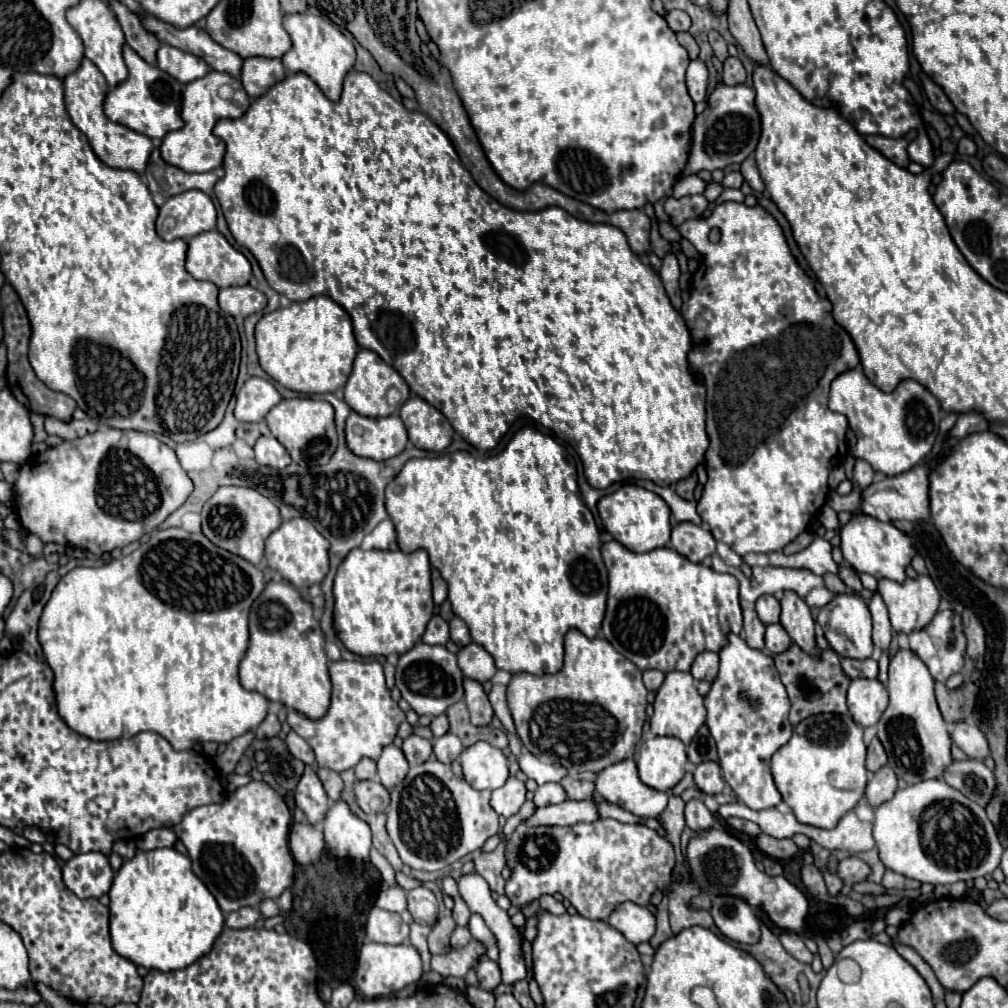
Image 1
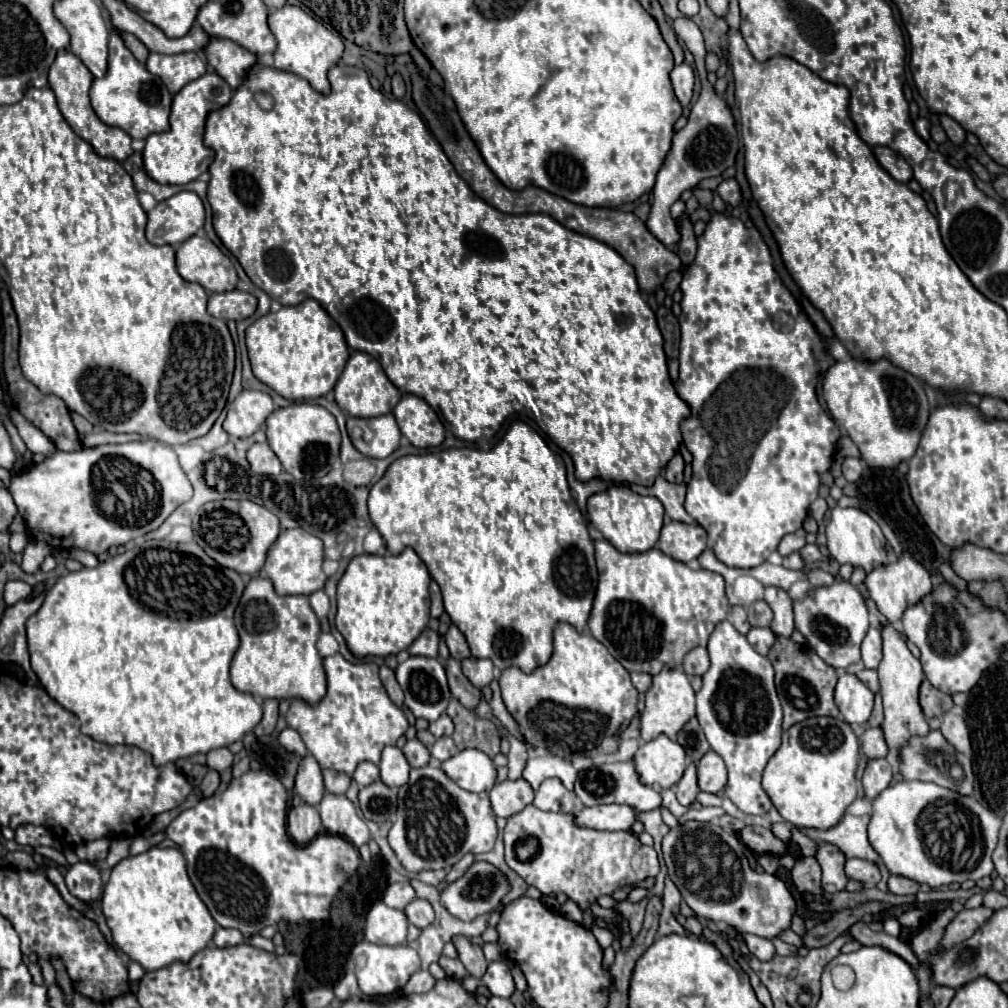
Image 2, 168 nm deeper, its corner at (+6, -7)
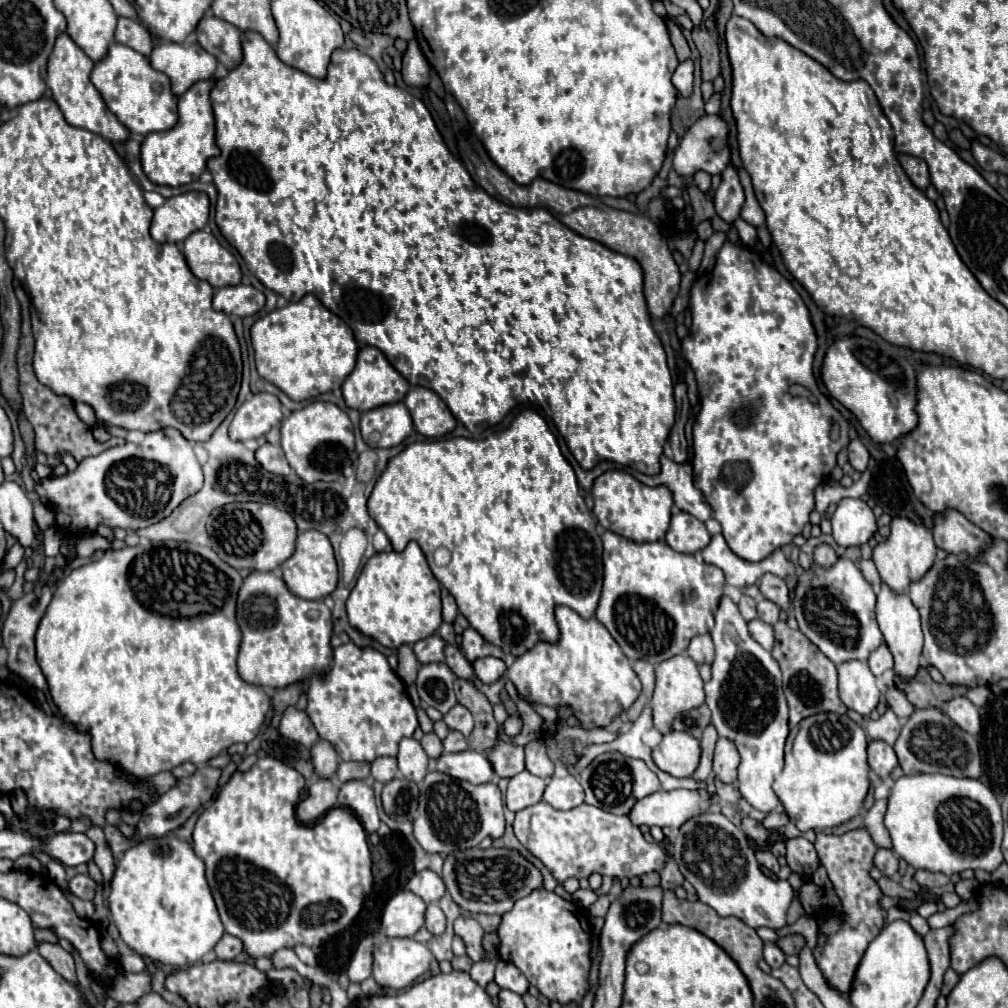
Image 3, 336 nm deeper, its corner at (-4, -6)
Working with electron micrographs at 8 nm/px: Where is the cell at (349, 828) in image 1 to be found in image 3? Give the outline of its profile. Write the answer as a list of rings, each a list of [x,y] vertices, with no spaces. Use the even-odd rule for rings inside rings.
[[[368,780],[344,782],[340,786],[338,806],[350,808],[360,818],[360,822],[364,824],[364,830],[368,834],[378,830],[380,816],[378,816],[378,808],[376,808],[376,800],[374,800],[374,788]]]

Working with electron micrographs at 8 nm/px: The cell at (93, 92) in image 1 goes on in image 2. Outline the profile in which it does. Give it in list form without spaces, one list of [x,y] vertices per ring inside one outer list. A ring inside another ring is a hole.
[[[58,51],[56,59],[54,59],[52,67],[50,67],[50,73],[48,73],[48,83],[50,83],[50,89],[54,91],[54,95],[58,99],[58,107],[62,111],[66,123],[72,127],[74,133],[78,133],[84,141],[88,141],[100,157],[108,157],[108,159],[114,159],[114,161],[124,161],[134,153],[132,139],[122,129],[110,127],[110,125],[102,123],[96,117],[96,113],[94,113],[92,105],[90,105],[90,97],[88,97],[92,81],[94,81],[92,73],[88,71],[88,67],[74,53]]]

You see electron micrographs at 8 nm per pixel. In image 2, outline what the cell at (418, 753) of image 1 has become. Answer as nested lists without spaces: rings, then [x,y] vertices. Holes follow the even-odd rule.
[[[418,739],[406,741],[402,753],[404,753],[404,757],[408,759],[410,767],[424,767],[424,765],[430,761],[430,751],[428,751]]]

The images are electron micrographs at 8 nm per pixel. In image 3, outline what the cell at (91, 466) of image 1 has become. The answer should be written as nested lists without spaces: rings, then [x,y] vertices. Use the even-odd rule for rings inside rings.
[[[164,428],[150,432],[142,442],[126,442],[106,452],[86,458],[74,472],[62,478],[46,478],[36,484],[44,504],[56,510],[58,528],[80,534],[94,532],[98,524],[126,530],[146,528],[170,516],[170,512],[202,486],[202,468],[194,454],[194,444],[180,430]]]

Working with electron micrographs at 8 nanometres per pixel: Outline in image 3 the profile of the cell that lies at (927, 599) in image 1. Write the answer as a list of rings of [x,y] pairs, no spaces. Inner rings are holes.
[[[892,516],[890,518],[890,534],[884,542],[876,544],[876,548],[872,550],[872,560],[876,562],[880,578],[894,592],[906,592],[910,582],[920,580],[936,560],[936,544],[934,544],[932,532],[926,526],[916,524],[906,516]]]

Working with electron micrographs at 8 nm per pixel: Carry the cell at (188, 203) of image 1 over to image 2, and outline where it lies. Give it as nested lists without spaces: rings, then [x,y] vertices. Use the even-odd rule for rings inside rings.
[[[192,191],[160,201],[148,213],[146,237],[154,245],[180,245],[204,227],[204,205]]]

